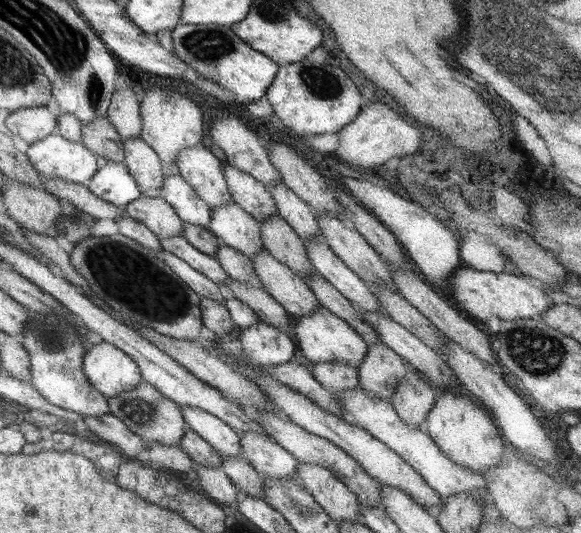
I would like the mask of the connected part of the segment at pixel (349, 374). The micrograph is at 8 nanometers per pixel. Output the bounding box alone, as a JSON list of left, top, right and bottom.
[312,362,359,393]

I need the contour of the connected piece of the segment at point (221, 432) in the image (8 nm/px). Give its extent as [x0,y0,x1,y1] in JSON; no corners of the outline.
[181,405,241,458]

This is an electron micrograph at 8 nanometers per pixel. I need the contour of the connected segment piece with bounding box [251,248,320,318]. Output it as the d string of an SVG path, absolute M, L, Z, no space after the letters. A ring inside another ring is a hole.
M264 248L251 260L263 289L271 294L286 310L298 318L318 309L318 298L303 278L296 276L288 266L282 264Z

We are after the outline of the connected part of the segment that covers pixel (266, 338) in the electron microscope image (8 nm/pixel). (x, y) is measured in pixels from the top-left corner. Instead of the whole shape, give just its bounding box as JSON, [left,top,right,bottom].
[240,321,296,367]

